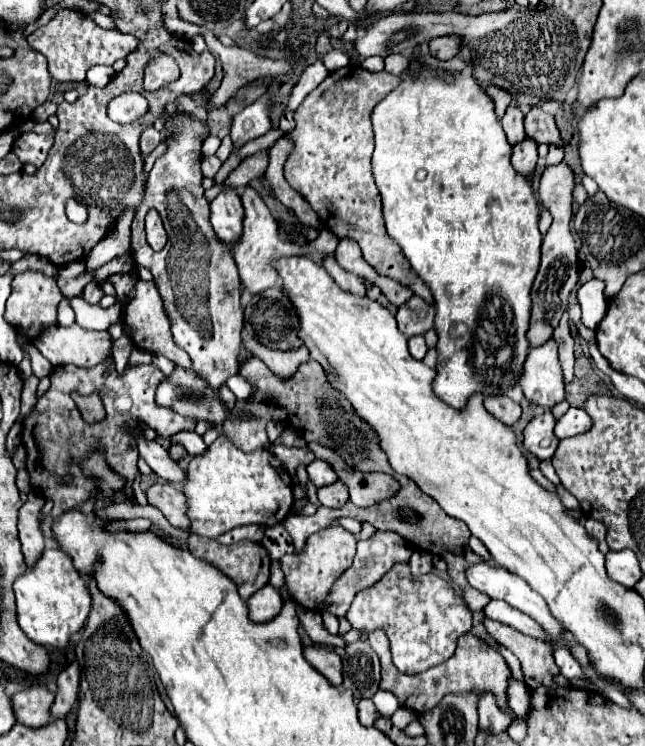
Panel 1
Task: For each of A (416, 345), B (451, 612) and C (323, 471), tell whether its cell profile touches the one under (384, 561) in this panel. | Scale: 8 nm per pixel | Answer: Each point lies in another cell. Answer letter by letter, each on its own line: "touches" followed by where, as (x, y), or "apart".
A: apart
B: touches (374, 584)
C: apart

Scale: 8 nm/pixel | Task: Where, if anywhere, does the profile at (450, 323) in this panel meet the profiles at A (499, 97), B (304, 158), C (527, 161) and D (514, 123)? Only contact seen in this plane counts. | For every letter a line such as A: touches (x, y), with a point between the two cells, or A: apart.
A: touches (492, 102)
B: touches (381, 197)
C: touches (514, 167)
D: touches (505, 134)

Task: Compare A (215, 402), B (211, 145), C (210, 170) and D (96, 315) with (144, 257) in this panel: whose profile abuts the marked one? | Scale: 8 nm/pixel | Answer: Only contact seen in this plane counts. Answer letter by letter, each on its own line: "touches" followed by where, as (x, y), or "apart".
A: touches (204, 379)
B: touches (202, 144)
C: touches (201, 168)
D: apart

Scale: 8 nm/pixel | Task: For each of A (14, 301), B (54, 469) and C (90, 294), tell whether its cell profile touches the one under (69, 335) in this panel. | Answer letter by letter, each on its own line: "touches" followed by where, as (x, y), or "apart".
A: touches (41, 330)
B: touches (81, 366)
C: apart

